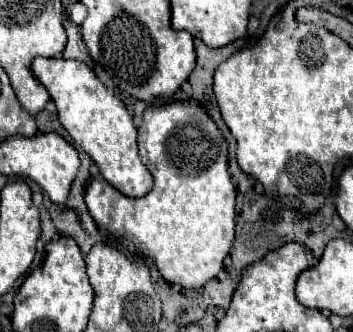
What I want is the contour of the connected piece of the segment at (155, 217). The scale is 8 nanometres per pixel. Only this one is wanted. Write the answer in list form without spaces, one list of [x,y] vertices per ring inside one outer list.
[[[173,101],[173,103],[167,103],[167,105],[151,105],[151,107],[145,109],[143,123],[138,128],[137,144],[141,161],[145,163],[145,167],[149,167],[149,171],[151,171],[151,175],[155,179],[153,189],[145,197],[141,197],[141,199],[131,199],[131,197],[125,197],[121,191],[113,189],[113,185],[109,185],[105,179],[95,179],[85,189],[85,203],[87,203],[87,207],[89,207],[89,211],[91,211],[93,219],[95,219],[95,223],[99,227],[109,227],[109,223],[121,223],[121,227],[127,233],[131,233],[141,243],[143,255],[147,255],[147,257],[151,257],[155,261],[155,265],[157,265],[157,269],[159,269],[159,273],[163,275],[165,281],[169,281],[171,285],[179,285],[181,289],[187,289],[187,291],[189,289],[201,289],[209,279],[213,279],[213,277],[219,275],[221,261],[225,259],[225,255],[229,253],[229,249],[233,245],[233,233],[235,233],[235,219],[233,219],[233,215],[237,215],[235,213],[235,197],[233,195],[237,191],[235,191],[235,185],[231,183],[231,175],[227,171],[227,139],[223,137],[223,133],[215,125],[215,121],[207,115],[207,111],[201,105],[197,105],[195,101]]]

